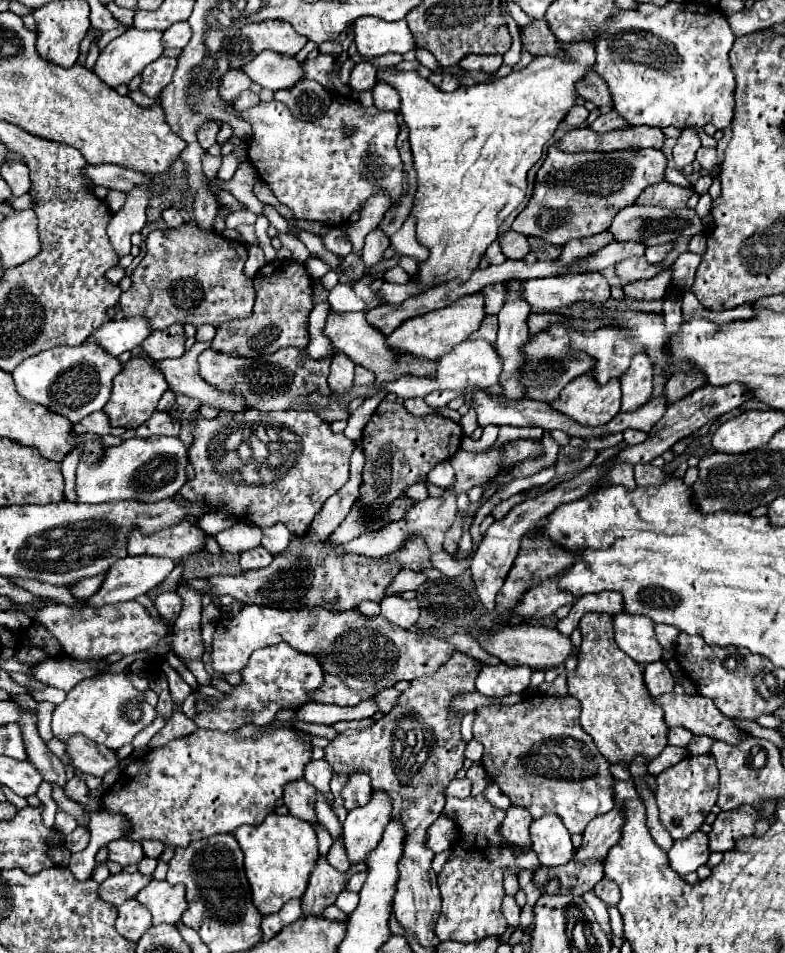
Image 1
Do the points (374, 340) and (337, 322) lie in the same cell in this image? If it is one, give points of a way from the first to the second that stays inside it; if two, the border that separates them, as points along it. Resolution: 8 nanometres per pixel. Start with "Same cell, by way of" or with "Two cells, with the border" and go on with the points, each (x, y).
Same cell, by way of (357, 331)

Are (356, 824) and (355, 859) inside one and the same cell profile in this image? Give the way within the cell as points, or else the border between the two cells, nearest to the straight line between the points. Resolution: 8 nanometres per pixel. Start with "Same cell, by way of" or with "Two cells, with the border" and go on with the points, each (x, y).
Same cell, by way of (354, 854)

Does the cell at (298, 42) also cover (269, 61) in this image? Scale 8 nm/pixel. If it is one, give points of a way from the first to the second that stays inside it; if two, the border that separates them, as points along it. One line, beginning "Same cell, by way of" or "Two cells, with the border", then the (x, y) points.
Two cells, with the border (240, 70), (240, 67), (245, 66), (246, 63), (249, 63), (263, 50), (272, 50), (282, 55), (289, 55), (290, 57), (295, 56)

